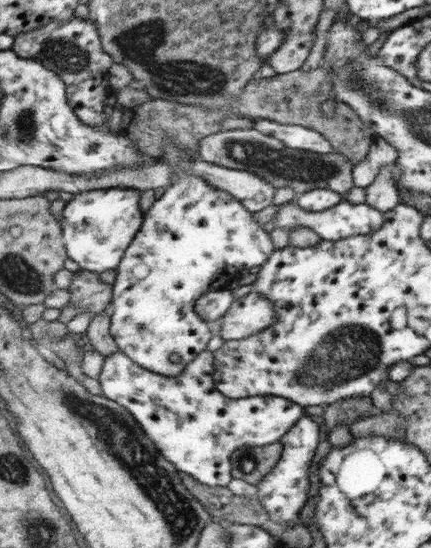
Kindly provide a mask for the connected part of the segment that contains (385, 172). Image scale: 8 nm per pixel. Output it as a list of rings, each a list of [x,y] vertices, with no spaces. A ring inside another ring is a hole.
[[[381,166],[374,182],[366,186],[364,191],[366,191],[365,204],[377,208],[384,214],[388,215],[390,210],[401,204],[390,166]]]

